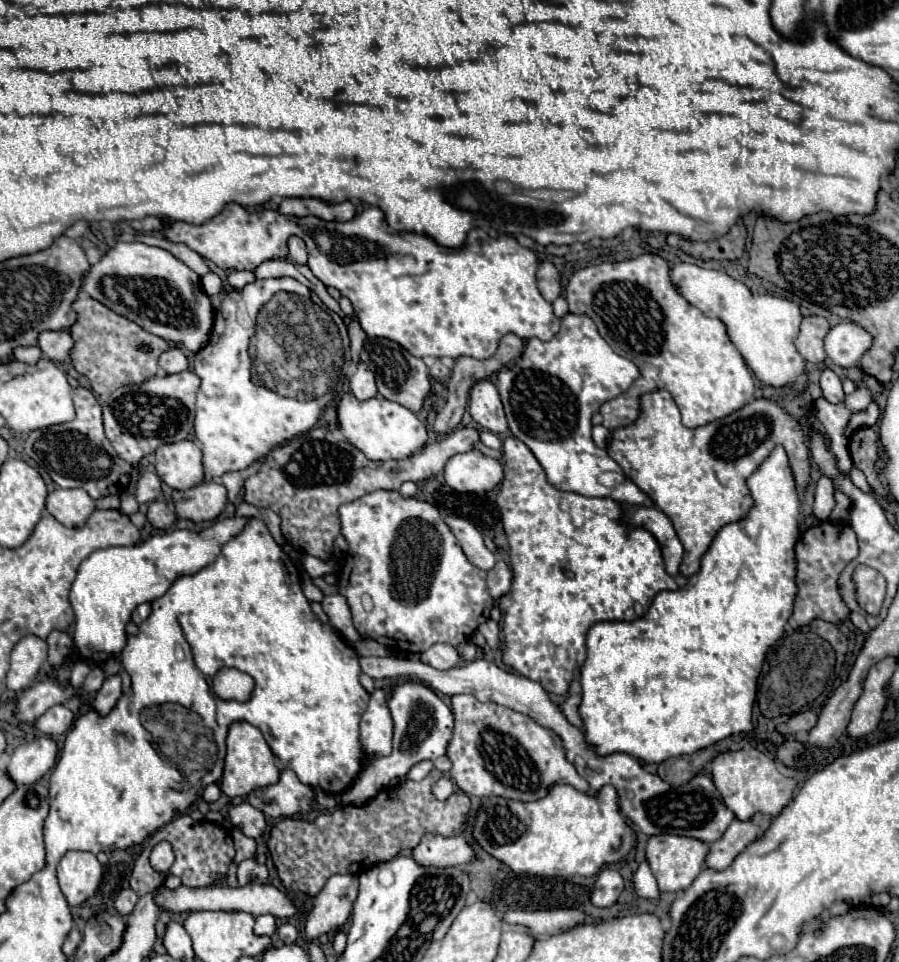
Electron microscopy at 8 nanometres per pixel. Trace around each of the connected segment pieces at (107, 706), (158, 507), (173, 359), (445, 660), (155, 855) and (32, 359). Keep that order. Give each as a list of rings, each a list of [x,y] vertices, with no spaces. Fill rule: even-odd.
[[[117,675],[107,677],[103,687],[99,689],[95,701],[91,703],[91,709],[95,713],[99,713],[99,715],[107,715],[115,707],[119,697],[121,697],[121,679]]]
[[[153,501],[149,503],[149,511],[147,511],[147,519],[155,529],[171,529],[171,525],[175,523],[175,513],[169,511],[169,507],[161,501]]]
[[[173,347],[169,351],[165,351],[161,357],[159,357],[159,369],[163,375],[173,375],[173,373],[181,373],[189,367],[187,363],[187,357],[183,355],[183,351],[179,347]]]
[[[437,643],[437,645],[429,647],[429,649],[421,655],[421,661],[427,663],[427,665],[431,665],[433,669],[445,671],[445,669],[455,667],[455,665],[461,661],[461,657],[459,657],[459,653],[457,653],[455,647],[451,647],[451,645],[443,645],[443,643]]]
[[[161,841],[153,847],[151,855],[149,855],[149,861],[151,861],[151,867],[155,871],[167,871],[173,861],[171,861],[171,845],[167,841]]]
[[[23,347],[23,349],[15,349],[15,359],[27,365],[35,365],[41,359],[41,351],[39,347]]]

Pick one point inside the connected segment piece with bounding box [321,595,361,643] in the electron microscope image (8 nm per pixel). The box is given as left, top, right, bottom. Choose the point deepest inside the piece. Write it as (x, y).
(335, 606)

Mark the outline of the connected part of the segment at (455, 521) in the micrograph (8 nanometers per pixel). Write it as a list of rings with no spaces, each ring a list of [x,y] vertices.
[[[449,517],[445,521],[451,529],[451,533],[457,537],[457,543],[461,543],[461,549],[463,553],[467,555],[467,559],[477,565],[479,569],[483,571],[489,571],[493,569],[495,565],[495,555],[485,547],[483,543],[483,535],[475,529],[473,523],[469,523],[467,519],[461,519],[461,517]]]

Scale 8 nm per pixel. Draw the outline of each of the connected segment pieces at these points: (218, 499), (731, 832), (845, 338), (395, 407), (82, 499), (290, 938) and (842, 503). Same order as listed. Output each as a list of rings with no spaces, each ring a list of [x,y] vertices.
[[[201,483],[187,491],[173,491],[171,497],[177,515],[193,523],[217,519],[227,505],[227,491],[217,483]]]
[[[753,817],[753,821],[739,821],[735,819],[729,829],[723,833],[719,841],[713,841],[709,845],[709,853],[705,859],[705,867],[713,871],[723,871],[727,869],[733,859],[757,839],[757,833],[763,825],[763,817]]]
[[[839,323],[825,337],[827,357],[841,367],[853,367],[873,345],[873,337],[857,323]]]
[[[347,393],[337,405],[337,415],[339,415],[341,431],[347,437],[347,441],[351,441],[351,445],[355,445],[373,461],[407,459],[427,445],[425,423],[403,405],[387,401],[385,397],[377,395],[373,399],[359,401]]]
[[[55,489],[47,497],[47,511],[65,527],[83,527],[95,511],[95,501],[85,489]]]
[[[281,925],[281,927],[277,929],[277,935],[279,935],[279,939],[281,939],[283,943],[295,943],[295,939],[297,939],[297,929],[295,929],[293,925]]]
[[[835,491],[835,501],[837,501],[837,505],[835,505],[835,509],[833,509],[833,513],[831,513],[831,521],[847,521],[849,519],[849,507],[851,507],[851,501],[847,501],[847,495],[843,495],[843,493],[839,493],[839,491]]]

